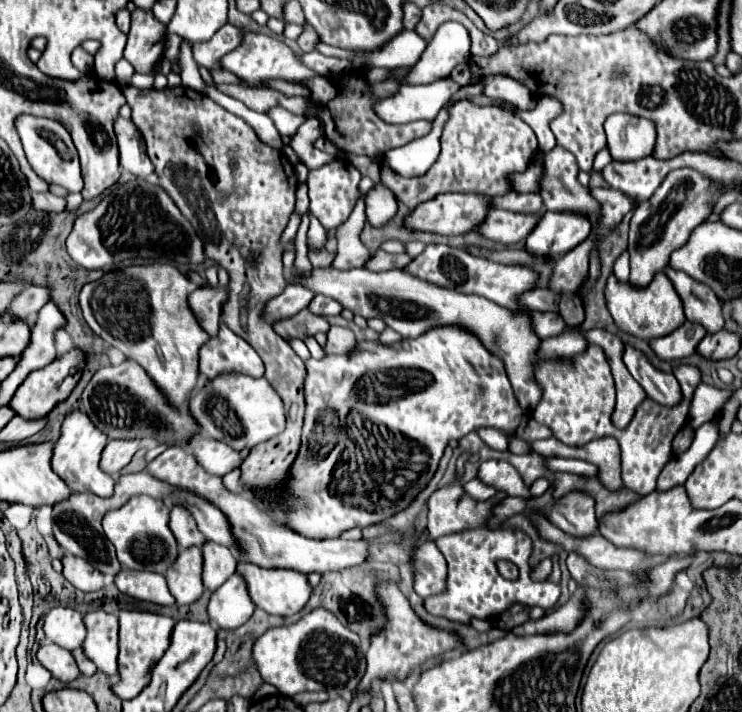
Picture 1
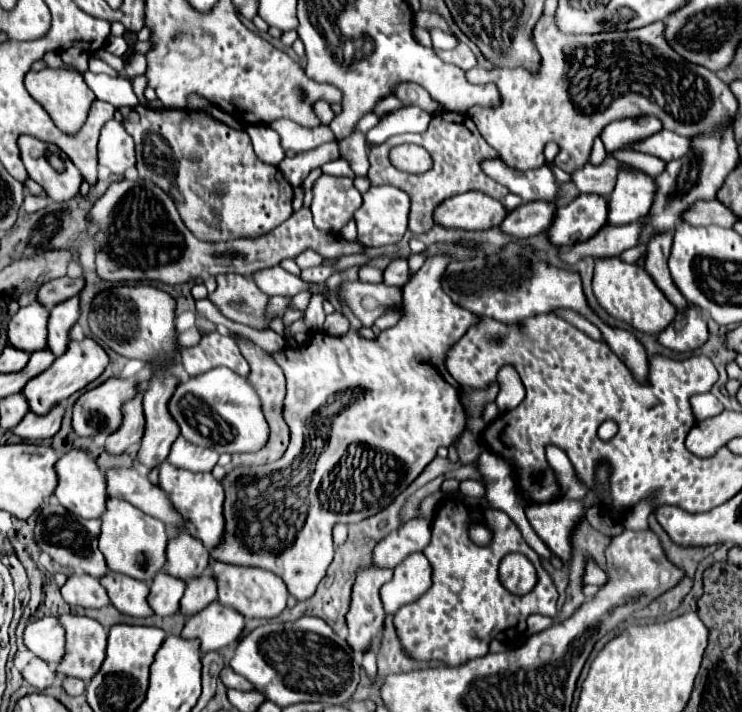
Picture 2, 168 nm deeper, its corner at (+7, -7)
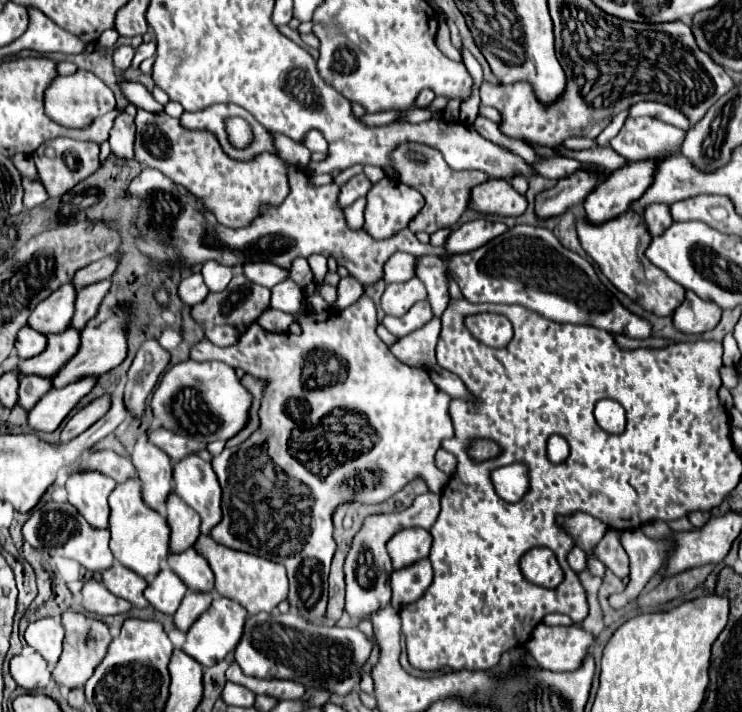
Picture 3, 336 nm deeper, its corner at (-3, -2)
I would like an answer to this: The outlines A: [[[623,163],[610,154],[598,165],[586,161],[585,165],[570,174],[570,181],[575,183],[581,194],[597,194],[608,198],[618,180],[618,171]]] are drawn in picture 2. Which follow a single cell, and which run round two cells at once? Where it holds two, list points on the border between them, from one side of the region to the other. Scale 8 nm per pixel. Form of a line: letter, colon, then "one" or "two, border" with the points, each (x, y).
A: one

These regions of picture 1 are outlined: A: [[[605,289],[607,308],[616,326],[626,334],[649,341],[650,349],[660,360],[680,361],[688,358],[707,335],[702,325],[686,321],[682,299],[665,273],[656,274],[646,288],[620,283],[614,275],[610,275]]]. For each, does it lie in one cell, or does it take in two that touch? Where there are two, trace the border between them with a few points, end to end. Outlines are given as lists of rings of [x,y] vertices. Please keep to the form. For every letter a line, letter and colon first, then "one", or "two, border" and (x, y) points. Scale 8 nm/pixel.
A: two, border (685, 321), (670, 333), (648, 340)

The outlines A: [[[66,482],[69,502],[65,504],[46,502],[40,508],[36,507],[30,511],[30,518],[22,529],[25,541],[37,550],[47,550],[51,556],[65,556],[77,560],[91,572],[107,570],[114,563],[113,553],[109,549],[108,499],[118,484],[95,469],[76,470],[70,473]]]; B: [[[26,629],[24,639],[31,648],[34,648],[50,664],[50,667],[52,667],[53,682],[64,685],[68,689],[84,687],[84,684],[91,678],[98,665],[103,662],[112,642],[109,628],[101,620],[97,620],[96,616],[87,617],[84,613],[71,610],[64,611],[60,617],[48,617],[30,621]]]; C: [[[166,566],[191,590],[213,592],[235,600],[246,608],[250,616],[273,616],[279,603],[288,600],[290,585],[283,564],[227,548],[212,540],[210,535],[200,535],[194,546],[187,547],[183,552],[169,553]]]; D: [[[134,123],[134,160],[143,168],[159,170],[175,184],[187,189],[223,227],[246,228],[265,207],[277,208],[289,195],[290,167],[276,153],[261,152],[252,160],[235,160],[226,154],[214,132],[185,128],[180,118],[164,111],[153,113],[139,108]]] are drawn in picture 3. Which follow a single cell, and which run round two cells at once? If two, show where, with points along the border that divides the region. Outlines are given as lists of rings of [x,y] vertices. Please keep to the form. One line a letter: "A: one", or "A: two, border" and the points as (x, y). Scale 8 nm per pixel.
A: two, border (69, 501), (94, 527), (107, 528)
B: two, border (60, 617), (64, 635), (61, 652), (54, 667)
C: two, border (194, 546), (210, 567), (213, 575), (213, 591)
D: one

